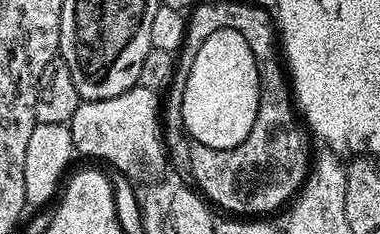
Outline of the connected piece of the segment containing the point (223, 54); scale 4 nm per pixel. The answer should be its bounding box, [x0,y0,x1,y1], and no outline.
[182,29,259,151]

